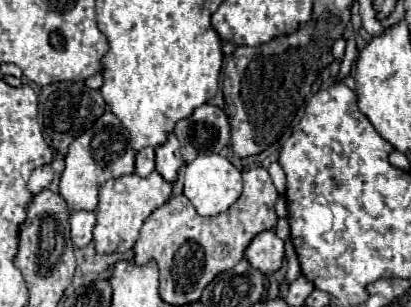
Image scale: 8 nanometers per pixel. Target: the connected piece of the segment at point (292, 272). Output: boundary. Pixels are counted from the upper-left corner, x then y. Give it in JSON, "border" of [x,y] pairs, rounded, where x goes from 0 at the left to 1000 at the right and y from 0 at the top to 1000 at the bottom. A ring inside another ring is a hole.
{"border":[[[698,779],[691,792],[693,798],[693,840],[701,853],[698,896],[693,896],[693,915],[708,922],[723,909],[723,896],[732,889],[727,876],[727,850],[723,831],[718,831],[718,808],[708,779]]]}

